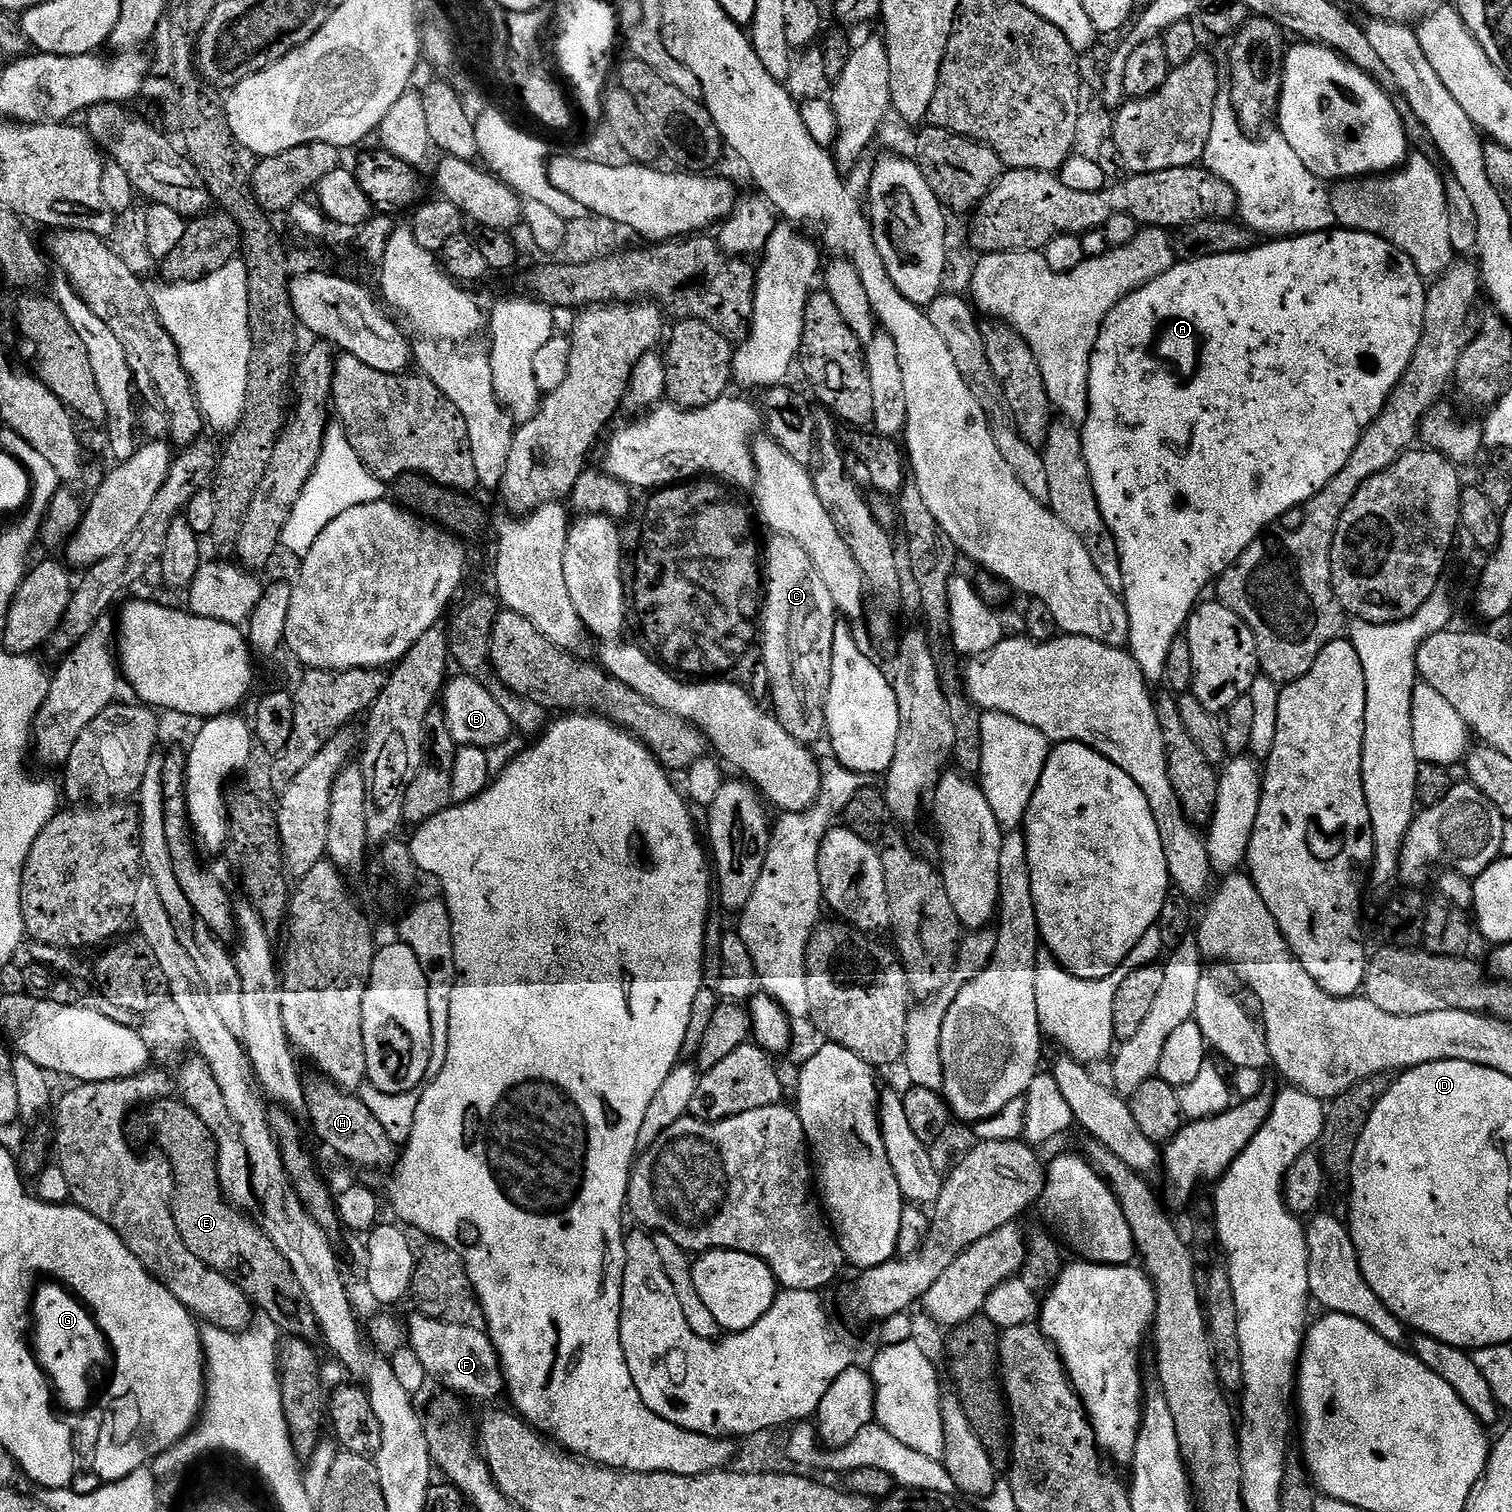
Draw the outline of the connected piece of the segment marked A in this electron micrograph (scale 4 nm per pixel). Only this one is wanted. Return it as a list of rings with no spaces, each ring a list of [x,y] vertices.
[[[1336,226],[1326,232],[1311,232],[1305,236],[1272,238],[1267,242],[1257,243],[1246,252],[1179,261],[1173,264],[1170,270],[1166,270],[1166,274],[1162,274],[1158,278],[1154,278],[1154,282],[1134,290],[1129,296],[1122,298],[1118,302],[1118,306],[1114,306],[1114,310],[1110,310],[1110,314],[1100,325],[1098,342],[1092,351],[1090,386],[1088,387],[1088,416],[1082,425],[1082,439],[1084,441],[1086,466],[1090,470],[1090,478],[1094,486],[1094,494],[1098,498],[1100,513],[1106,522],[1106,526],[1112,531],[1112,536],[1118,546],[1120,561],[1122,562],[1122,578],[1124,579],[1122,599],[1128,611],[1128,621],[1130,622],[1126,648],[1127,651],[1131,652],[1134,662],[1138,662],[1145,680],[1149,682],[1163,681],[1164,671],[1166,670],[1166,654],[1170,654],[1170,645],[1174,643],[1174,638],[1178,638],[1185,631],[1188,615],[1193,612],[1198,601],[1203,597],[1200,595],[1207,588],[1209,591],[1210,585],[1220,579],[1220,575],[1241,556],[1246,550],[1246,546],[1250,546],[1250,542],[1257,540],[1265,530],[1271,529],[1268,527],[1271,524],[1275,525],[1280,516],[1286,513],[1286,510],[1290,510],[1291,507],[1305,505],[1309,500],[1314,499],[1340,473],[1342,466],[1346,466],[1346,462],[1350,462],[1350,454],[1354,454],[1362,434],[1376,421],[1377,416],[1384,411],[1384,405],[1392,397],[1393,390],[1400,385],[1402,374],[1406,374],[1406,366],[1410,366],[1412,355],[1418,346],[1418,338],[1422,338],[1427,297],[1425,277],[1420,275],[1419,270],[1414,266],[1414,262],[1406,253],[1398,250],[1389,240],[1383,240],[1380,236],[1375,236],[1369,232],[1353,232],[1351,228]]]

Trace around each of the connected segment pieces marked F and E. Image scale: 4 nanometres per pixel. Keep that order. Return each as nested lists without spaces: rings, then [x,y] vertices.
[[[413,1314],[406,1320],[407,1347],[412,1348],[414,1354],[418,1354],[422,1366],[426,1366],[426,1374],[444,1387],[441,1389],[469,1401],[492,1400],[499,1392],[505,1391],[504,1372],[500,1369],[496,1347],[492,1345],[487,1331],[483,1327],[472,1327],[471,1323],[451,1324],[429,1316]]]
[[[179,1098],[153,1100],[139,1116],[141,1134],[157,1144],[153,1145],[172,1167],[174,1227],[186,1250],[218,1274],[234,1281],[285,1337],[315,1341],[320,1336],[320,1324],[314,1310],[310,1310],[310,1302],[306,1302],[306,1290],[302,1290],[298,1278],[294,1278],[294,1270],[290,1270],[290,1262],[282,1258],[282,1250],[270,1242],[255,1219],[244,1216],[248,1214],[224,1198],[216,1165],[216,1140],[206,1122]]]

